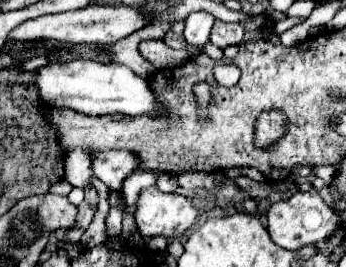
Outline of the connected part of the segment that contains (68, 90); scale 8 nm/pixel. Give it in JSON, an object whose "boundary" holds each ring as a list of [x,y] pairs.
{"boundary":[[[70,61],[70,63],[50,63],[48,67],[38,69],[36,83],[40,87],[42,101],[52,107],[66,107],[86,115],[104,115],[104,113],[126,113],[126,115],[158,115],[162,107],[154,99],[154,93],[148,89],[148,81],[138,77],[126,65],[102,65],[96,61]]]}

